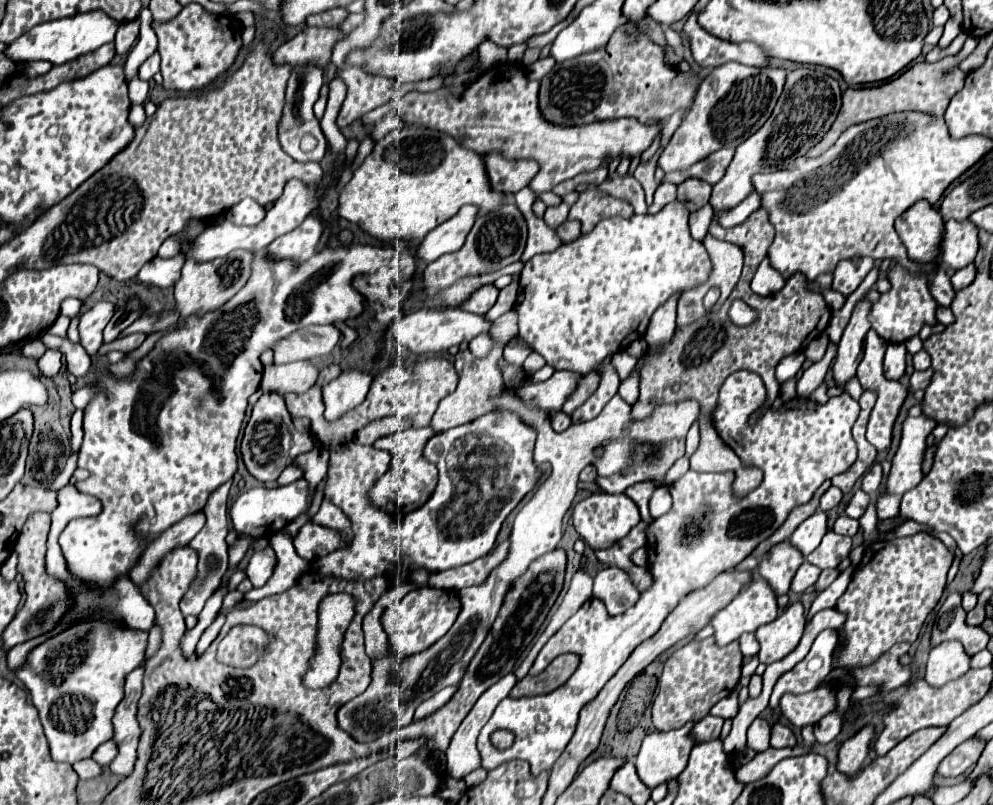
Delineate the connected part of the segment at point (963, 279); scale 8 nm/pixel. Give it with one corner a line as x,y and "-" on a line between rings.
968,264
966,268
960,268
960,270
956,270
954,272
954,276
950,278
952,280
952,286
954,286
954,290
960,290
960,288
966,288
972,280
974,280
974,276
976,276
976,268
974,268
974,264

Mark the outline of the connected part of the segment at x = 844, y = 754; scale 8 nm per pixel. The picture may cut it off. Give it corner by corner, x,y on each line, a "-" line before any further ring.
872,724
864,726
852,738
848,738
838,752
838,764
836,764
838,770
848,774
848,776
856,774
862,768
862,764
870,752
872,738
874,738
874,726

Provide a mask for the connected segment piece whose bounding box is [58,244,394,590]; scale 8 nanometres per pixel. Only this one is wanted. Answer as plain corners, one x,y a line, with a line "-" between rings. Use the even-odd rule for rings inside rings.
360,244
324,248
316,252
304,268
296,270
292,264
268,264
264,252
258,252
252,262
252,278
224,308
208,312
208,316
202,318
190,316
184,320
178,330
166,334
154,350
136,364
136,370
128,378
116,380
110,374
100,376
98,384
104,392
94,396
84,408
84,442
78,458
78,466
90,470
90,478
74,486
78,492
96,496
102,502
102,512
98,516
70,520
58,540
74,578
92,588
112,588
118,578
130,574
152,540
184,516
202,512
208,496
220,484
232,480
236,472
236,438
248,396
258,390
262,378
262,350
268,350
276,340
302,326
332,324
334,320
358,316
364,298
352,290
350,280
356,274
376,272
380,266
386,266
392,254
392,248
-
140,514
146,514
146,520
140,520

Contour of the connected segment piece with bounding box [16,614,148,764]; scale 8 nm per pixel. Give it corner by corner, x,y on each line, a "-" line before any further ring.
100,614
78,620
60,634
32,648
26,662
16,668
16,676
30,690
32,702
40,714
40,722
44,726
44,734
48,738
54,760
74,764
76,760
90,758
92,752
102,742
112,738
112,716
118,702
124,696
124,678
144,662
146,646
148,646
148,632
128,628
118,620
106,620

